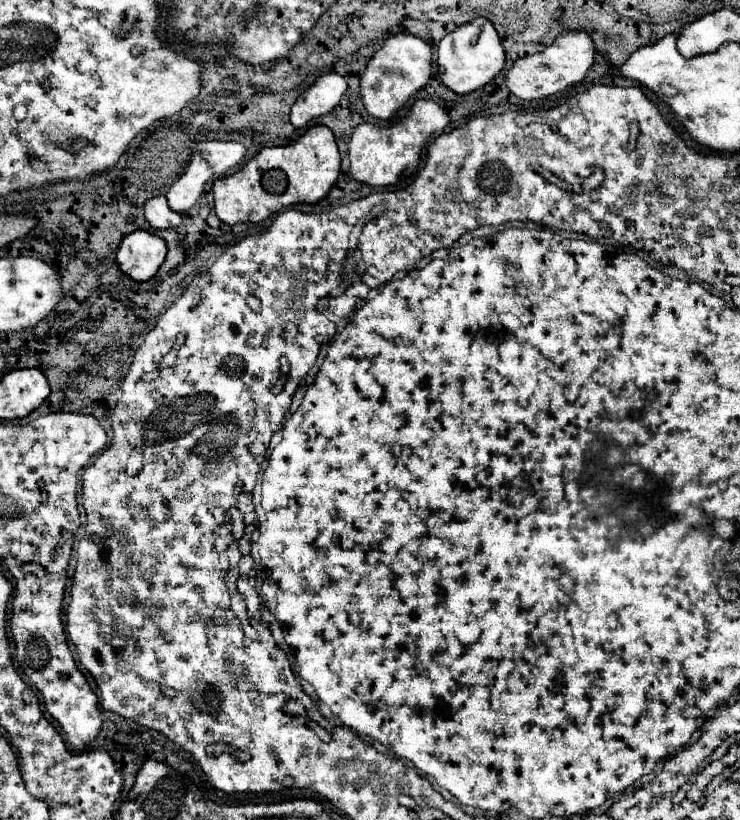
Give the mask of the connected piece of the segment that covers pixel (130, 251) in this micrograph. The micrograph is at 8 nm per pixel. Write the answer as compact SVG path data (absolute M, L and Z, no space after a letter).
M135 230L127 234L119 244L115 260L127 276L137 282L145 282L155 276L165 256L167 244L163 238L145 230Z

